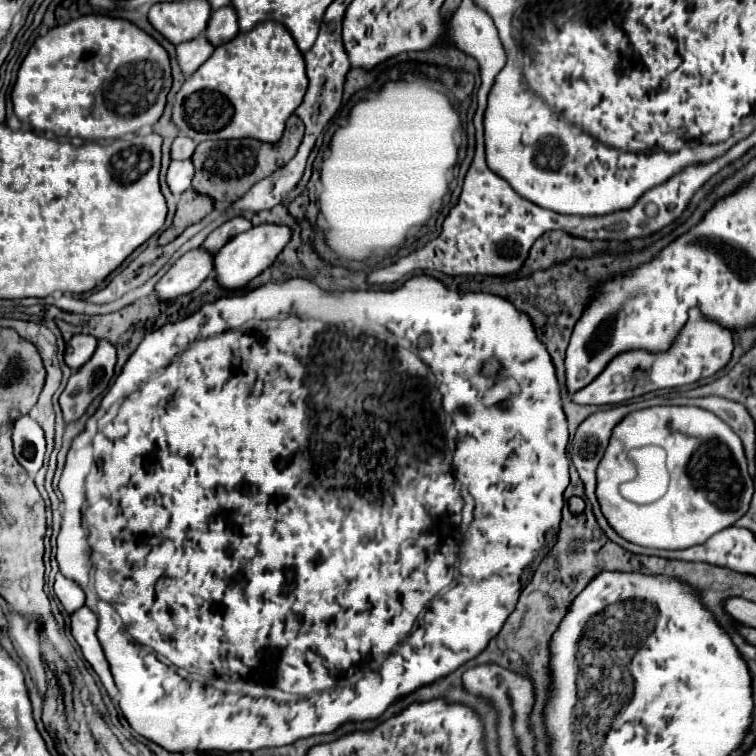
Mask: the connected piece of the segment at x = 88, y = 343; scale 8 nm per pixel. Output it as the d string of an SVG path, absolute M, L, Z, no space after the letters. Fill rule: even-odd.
M86 334L74 336L66 344L66 354L64 354L64 362L68 364L68 368L72 368L72 370L82 368L92 358L96 344L98 344L98 340L94 336L86 336Z

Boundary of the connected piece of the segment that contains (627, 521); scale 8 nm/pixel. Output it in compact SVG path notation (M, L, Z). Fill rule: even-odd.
M652 406L652 408L644 408L644 410L636 410L628 414L620 424L616 424L610 436L610 444L604 452L604 458L598 464L596 478L598 478L596 498L600 502L600 510L606 516L608 524L624 540L638 544L638 546L660 548L660 550L684 550L684 548L706 542L710 536L714 536L716 532L728 526L734 526L736 520L746 514L752 492L754 492L754 484L752 484L752 478L748 476L744 448L742 448L740 438L718 416L696 406ZM648 444L660 446L668 454L668 474L670 474L668 492L652 504L634 504L622 498L622 494L618 492L618 482L622 475L626 476L625 482L636 478L636 466L628 458L628 452L632 448L640 448Z

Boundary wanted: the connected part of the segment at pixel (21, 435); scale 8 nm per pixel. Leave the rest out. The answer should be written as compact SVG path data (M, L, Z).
M30 416L18 418L14 424L14 456L22 466L32 468L32 476L42 468L44 452L46 452L46 442L44 442L44 432L36 420Z

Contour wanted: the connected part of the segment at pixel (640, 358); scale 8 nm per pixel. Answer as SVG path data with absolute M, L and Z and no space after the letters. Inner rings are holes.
M696 308L690 312L690 320L686 326L682 326L682 332L674 338L674 344L670 344L668 350L662 352L648 352L648 350L628 350L618 356L614 356L608 366L596 376L594 382L572 394L572 400L576 404L618 404L660 388L676 388L684 384L692 384L700 378L714 376L718 370L726 366L732 354L732 336L728 328L722 328L722 324L714 324L714 320L706 320Z

